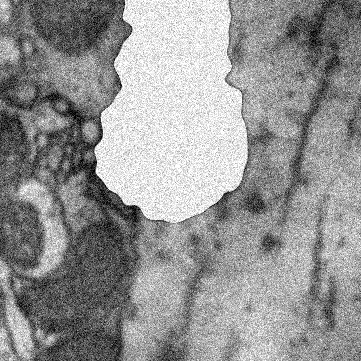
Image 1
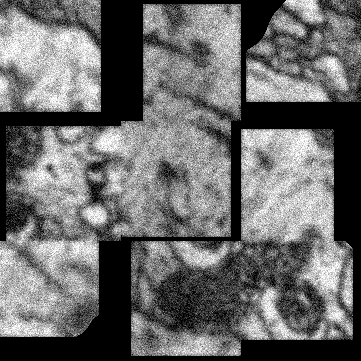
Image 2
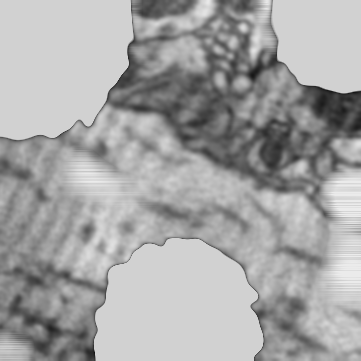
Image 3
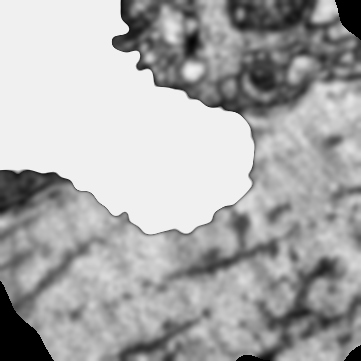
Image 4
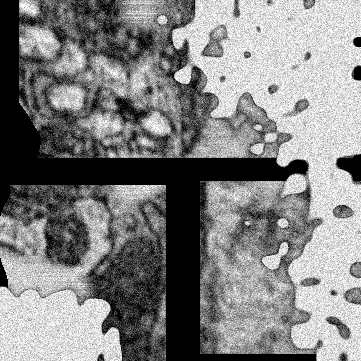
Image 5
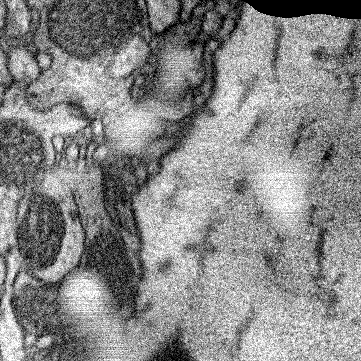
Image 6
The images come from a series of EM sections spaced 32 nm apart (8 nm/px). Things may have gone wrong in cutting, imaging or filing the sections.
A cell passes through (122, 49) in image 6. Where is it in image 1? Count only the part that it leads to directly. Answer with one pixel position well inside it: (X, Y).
(113, 37)

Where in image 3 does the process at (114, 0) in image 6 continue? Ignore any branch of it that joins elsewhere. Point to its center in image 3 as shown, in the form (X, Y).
(354, 100)

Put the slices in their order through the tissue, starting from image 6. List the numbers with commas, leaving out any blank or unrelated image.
6, 3, 1, 2, 4, 5

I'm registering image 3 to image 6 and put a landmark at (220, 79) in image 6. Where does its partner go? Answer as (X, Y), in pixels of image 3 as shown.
(283, 195)

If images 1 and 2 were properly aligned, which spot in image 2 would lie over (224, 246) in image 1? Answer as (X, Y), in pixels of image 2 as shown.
(226, 16)

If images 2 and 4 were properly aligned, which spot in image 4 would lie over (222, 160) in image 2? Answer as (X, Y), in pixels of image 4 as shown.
(280, 260)

